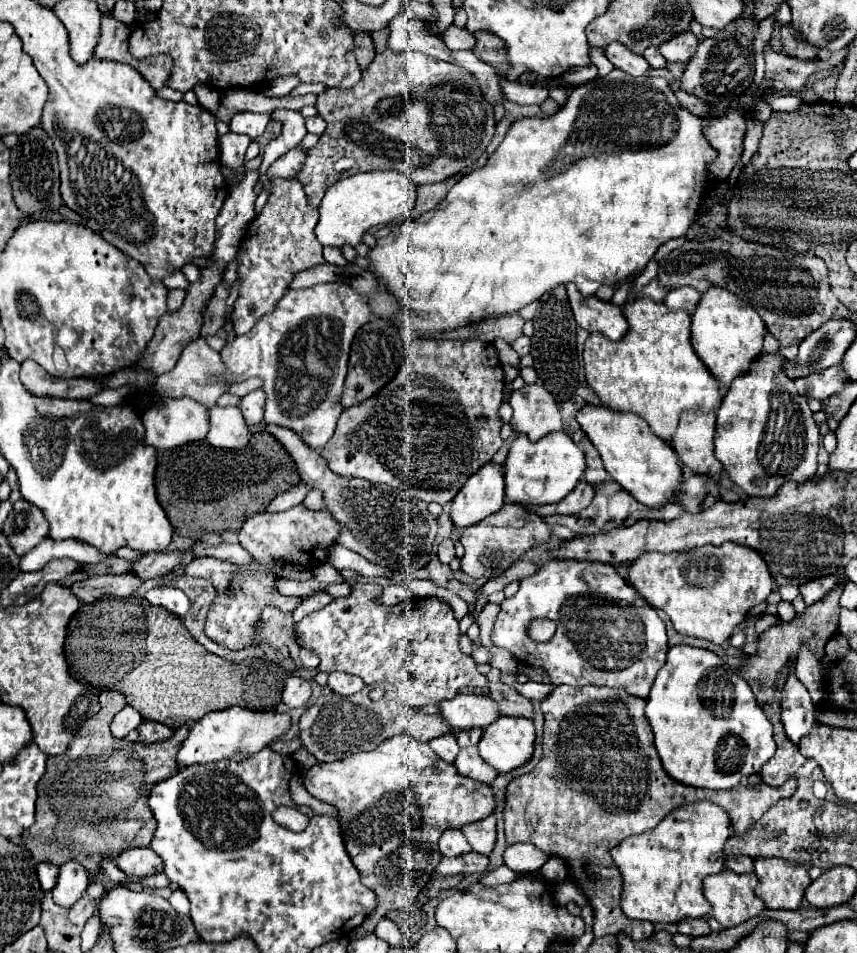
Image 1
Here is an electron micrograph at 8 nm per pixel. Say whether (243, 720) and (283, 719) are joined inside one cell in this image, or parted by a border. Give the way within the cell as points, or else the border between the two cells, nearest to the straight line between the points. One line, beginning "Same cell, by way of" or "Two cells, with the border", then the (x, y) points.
Same cell, by way of (263, 726)

